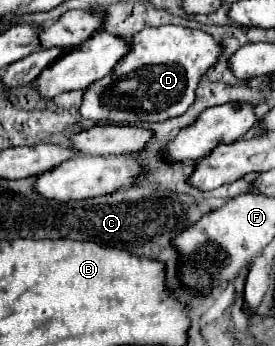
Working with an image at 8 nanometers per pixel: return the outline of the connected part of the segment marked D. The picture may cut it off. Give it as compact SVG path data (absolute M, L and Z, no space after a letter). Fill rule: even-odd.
M162 25L142 29L132 37L132 53L108 73L108 77L92 83L84 93L80 113L98 123L158 123L182 115L196 99L200 77L206 75L220 59L222 45L200 29L180 25Z

